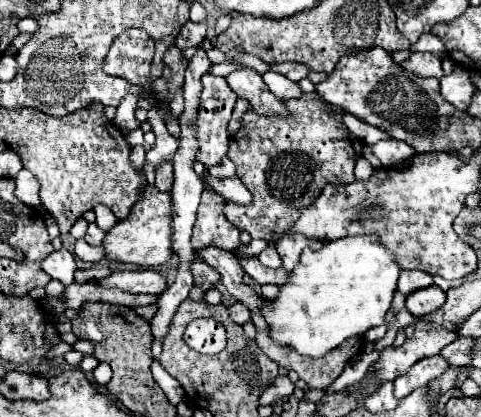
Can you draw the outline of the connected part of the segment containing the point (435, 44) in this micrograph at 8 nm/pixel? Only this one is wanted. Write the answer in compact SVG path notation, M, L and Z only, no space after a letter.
M428 33L428 35L422 35L418 39L418 43L410 45L410 51L424 51L424 53L436 53L440 59L446 57L446 51L444 51L444 43L440 39L436 39L436 35Z

